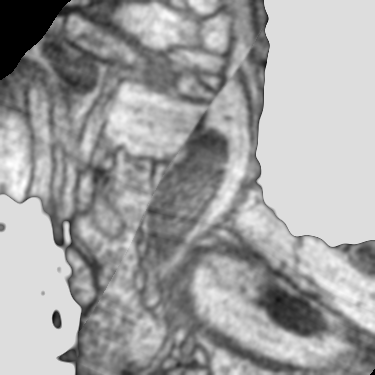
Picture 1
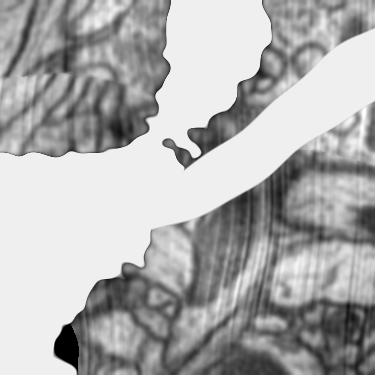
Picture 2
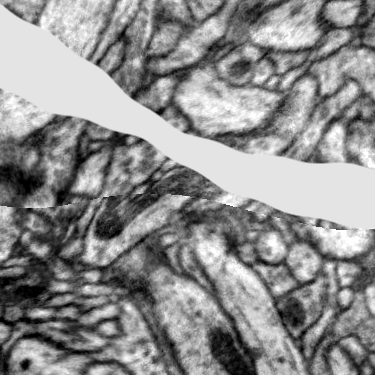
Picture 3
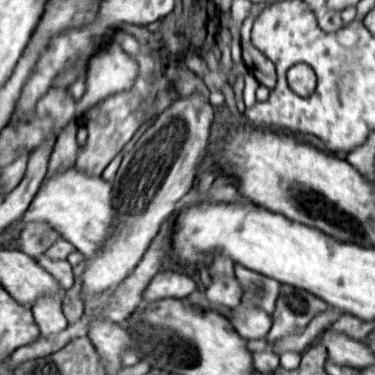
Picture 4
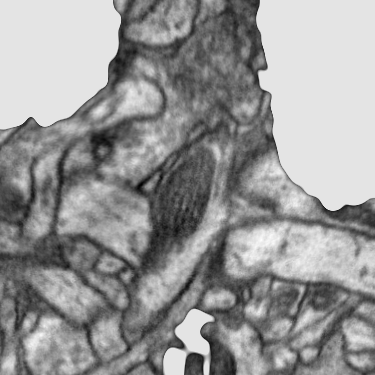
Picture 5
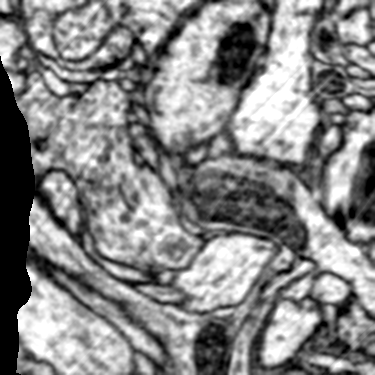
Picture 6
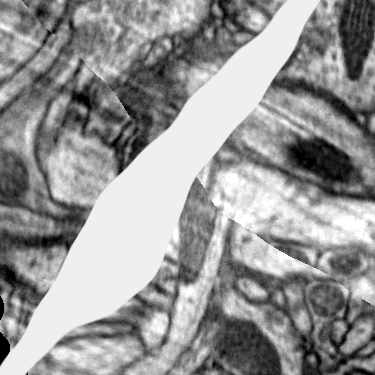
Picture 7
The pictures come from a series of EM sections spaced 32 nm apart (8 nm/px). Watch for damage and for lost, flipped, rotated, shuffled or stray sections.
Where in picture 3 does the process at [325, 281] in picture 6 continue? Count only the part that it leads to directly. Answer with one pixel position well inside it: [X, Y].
[343, 13]

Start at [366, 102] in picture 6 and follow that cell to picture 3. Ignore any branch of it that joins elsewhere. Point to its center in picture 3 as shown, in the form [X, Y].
[272, 247]

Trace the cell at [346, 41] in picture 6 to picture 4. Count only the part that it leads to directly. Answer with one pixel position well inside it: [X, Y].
[343, 351]

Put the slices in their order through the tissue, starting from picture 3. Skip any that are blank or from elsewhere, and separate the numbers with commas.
3, 4, 5, 2, 1, 7, 6

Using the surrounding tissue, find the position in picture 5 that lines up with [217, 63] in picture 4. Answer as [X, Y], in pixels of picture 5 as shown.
[249, 90]

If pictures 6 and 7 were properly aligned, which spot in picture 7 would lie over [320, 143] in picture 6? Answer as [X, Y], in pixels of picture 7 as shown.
[247, 278]

